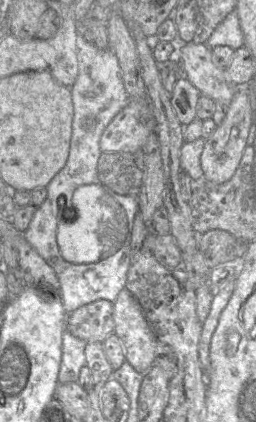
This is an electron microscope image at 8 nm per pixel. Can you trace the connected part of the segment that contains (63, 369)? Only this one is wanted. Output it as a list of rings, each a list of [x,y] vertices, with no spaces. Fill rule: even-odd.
[[[65,330],[62,335],[62,357],[58,375],[59,383],[77,382],[80,369],[86,365],[86,342]]]

